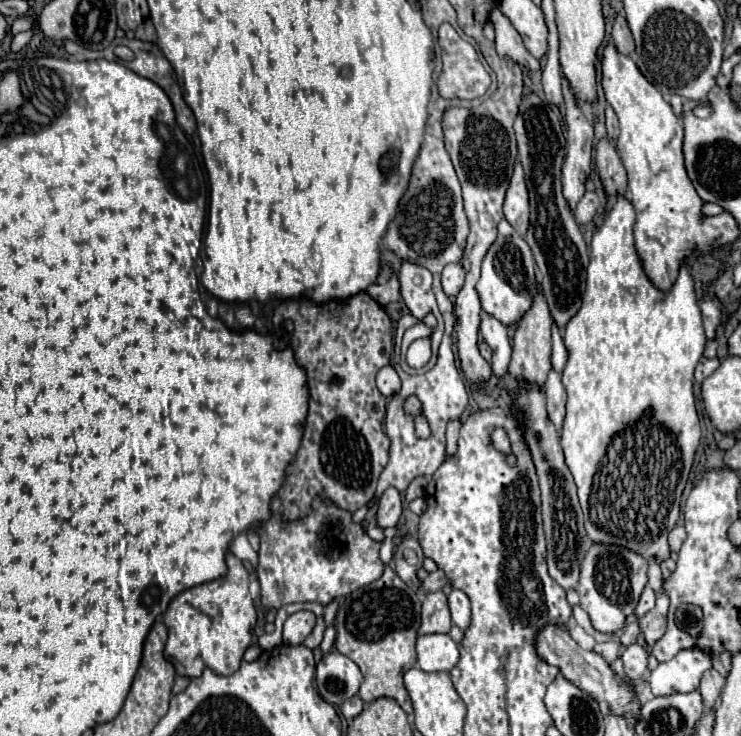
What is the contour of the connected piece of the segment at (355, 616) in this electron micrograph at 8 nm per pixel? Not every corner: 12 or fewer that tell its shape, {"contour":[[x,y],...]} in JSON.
{"contour":[[386,566],[338,602],[336,650],[360,698],[412,702],[422,602]]}

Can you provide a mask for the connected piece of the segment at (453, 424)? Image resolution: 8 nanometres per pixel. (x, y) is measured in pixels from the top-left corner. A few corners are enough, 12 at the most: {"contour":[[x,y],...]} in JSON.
{"contour":[[450,420],[446,430],[446,454],[454,454],[460,420]]}

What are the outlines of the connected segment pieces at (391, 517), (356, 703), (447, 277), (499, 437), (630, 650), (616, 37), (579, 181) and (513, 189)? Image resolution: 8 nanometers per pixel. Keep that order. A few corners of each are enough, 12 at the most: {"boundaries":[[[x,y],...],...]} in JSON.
{"boundaries":[[[396,488],[380,496],[378,526],[396,526],[402,498]],[[358,696],[346,700],[340,712],[346,720],[362,712],[362,702]],[[460,264],[442,270],[442,288],[450,298],[462,288],[466,272]],[[494,428],[490,444],[510,464],[516,464],[504,428]],[[640,644],[626,646],[620,658],[630,680],[648,670],[648,652]],[[622,14],[616,16],[612,42],[618,52],[634,50],[632,32]],[[562,78],[564,196],[574,210],[592,166],[594,126]],[[514,166],[504,216],[520,236],[528,230],[528,188]]]}

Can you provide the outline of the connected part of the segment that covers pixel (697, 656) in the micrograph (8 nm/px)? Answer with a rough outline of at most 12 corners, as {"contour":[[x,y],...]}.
{"contour":[[698,648],[680,650],[650,676],[654,696],[694,692],[712,668]]}

